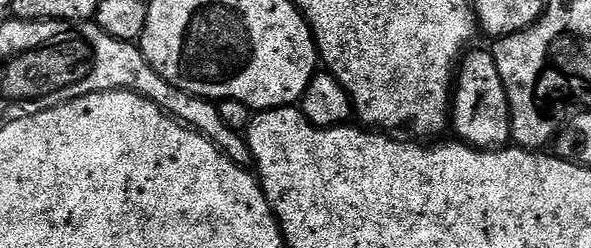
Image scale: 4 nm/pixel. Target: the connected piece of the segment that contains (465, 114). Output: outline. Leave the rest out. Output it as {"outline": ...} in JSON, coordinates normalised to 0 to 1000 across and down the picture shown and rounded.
{"outline":[[[794,202],[775,270],[775,347],[761,435],[761,488],[780,565],[816,609],[844,601],[865,565],[866,476],[860,435],[856,359],[843,310],[843,262],[831,202]]]}

